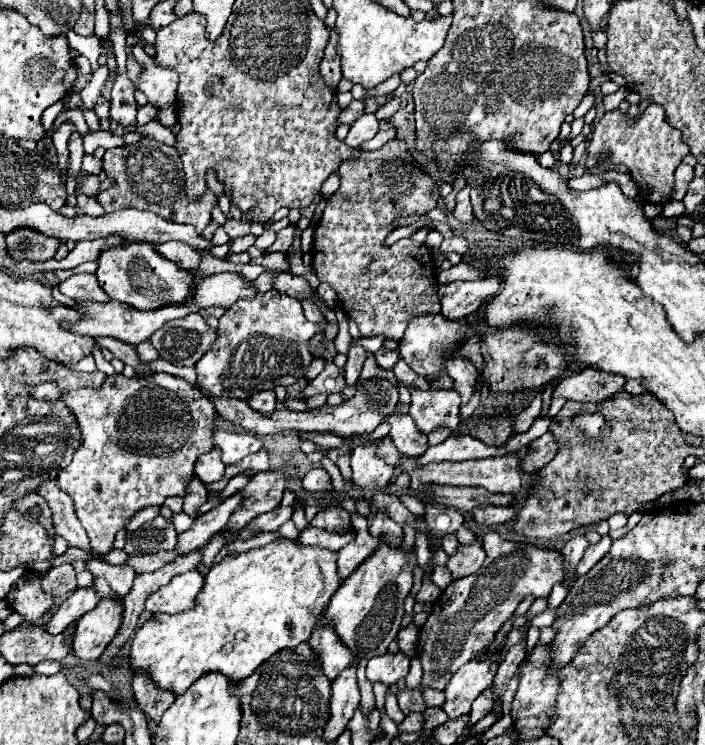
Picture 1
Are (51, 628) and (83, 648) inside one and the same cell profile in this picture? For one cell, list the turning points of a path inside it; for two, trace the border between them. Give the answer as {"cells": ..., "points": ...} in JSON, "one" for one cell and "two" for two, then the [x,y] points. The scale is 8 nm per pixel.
{"cells":"two","points":[[73,626],[82,616],[84,616],[84,614],[87,614],[88,612],[90,612],[90,610],[96,608],[96,606],[100,603],[101,599]]}

